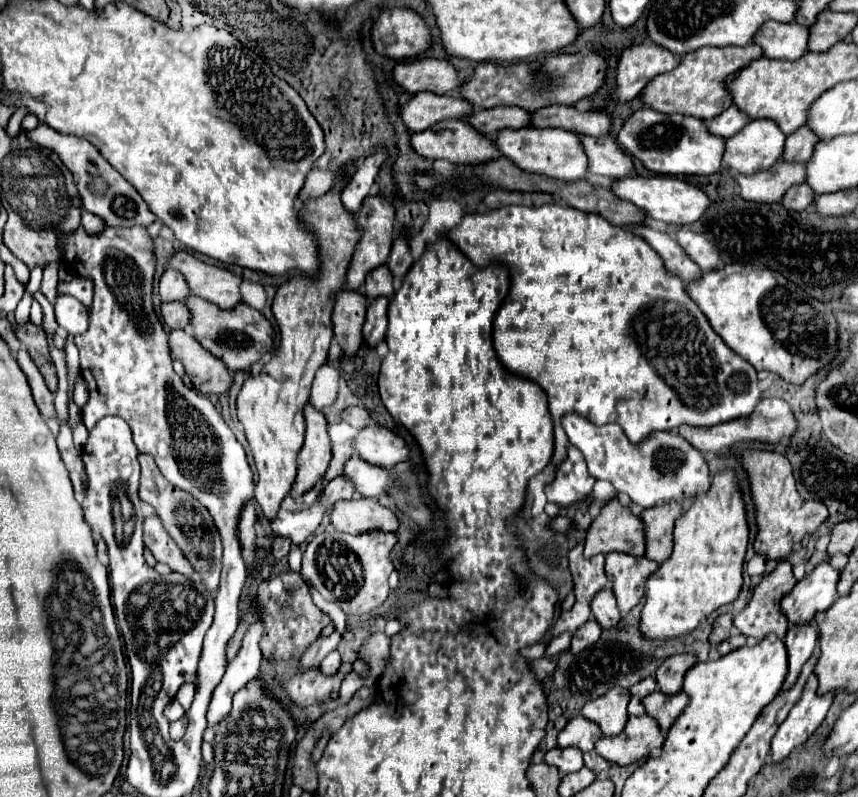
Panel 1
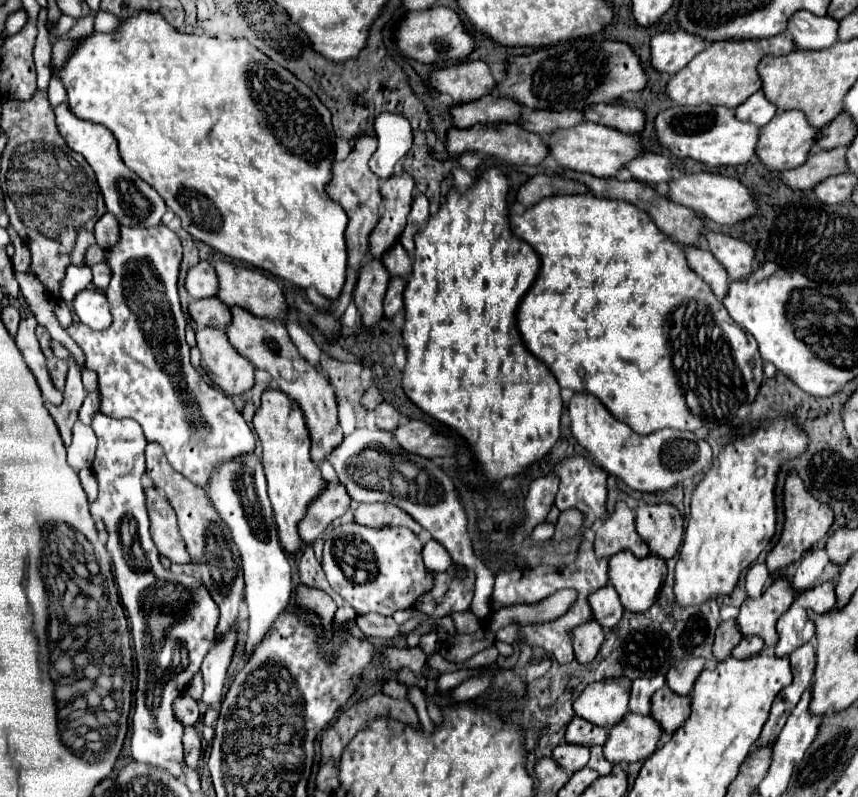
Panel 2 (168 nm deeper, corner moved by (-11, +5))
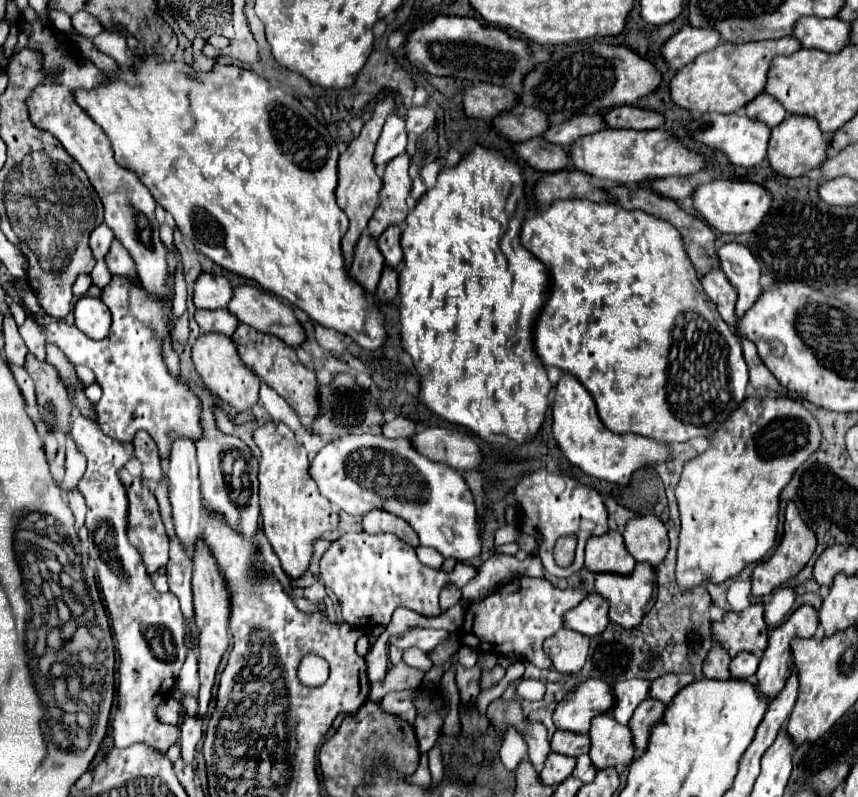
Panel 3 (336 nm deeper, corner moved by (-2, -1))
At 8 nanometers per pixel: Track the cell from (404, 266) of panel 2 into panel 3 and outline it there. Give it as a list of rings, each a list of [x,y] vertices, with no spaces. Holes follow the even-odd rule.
[[[390,226],[380,238],[378,238],[378,250],[382,252],[386,266],[398,268],[402,262],[402,248],[400,248],[400,228]]]

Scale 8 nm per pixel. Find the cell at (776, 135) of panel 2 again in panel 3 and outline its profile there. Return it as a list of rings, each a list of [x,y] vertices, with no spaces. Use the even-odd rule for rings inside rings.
[[[790,114],[782,124],[772,128],[770,132],[770,148],[768,148],[768,162],[772,170],[780,176],[802,176],[812,168],[818,168],[826,160],[828,138],[822,136],[818,122],[810,116],[794,116]]]

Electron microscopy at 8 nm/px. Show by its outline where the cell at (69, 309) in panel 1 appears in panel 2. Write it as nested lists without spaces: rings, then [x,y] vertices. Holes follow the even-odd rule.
[[[97,288],[81,290],[73,300],[73,310],[79,316],[79,320],[91,330],[105,330],[113,322],[107,298]]]

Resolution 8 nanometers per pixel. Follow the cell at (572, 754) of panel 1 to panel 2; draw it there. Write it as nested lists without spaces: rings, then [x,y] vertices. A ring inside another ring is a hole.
[[[559,744],[553,750],[553,760],[569,774],[581,770],[589,762],[589,746],[571,746],[571,744]]]

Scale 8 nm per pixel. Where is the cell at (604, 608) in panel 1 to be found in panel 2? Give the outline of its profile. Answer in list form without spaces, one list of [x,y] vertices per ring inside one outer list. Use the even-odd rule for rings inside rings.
[[[607,584],[601,590],[589,594],[587,602],[589,602],[591,610],[593,610],[593,618],[603,628],[615,626],[615,622],[619,622],[619,618],[623,616],[623,606],[621,606],[619,596],[617,596],[617,592],[615,592],[615,588],[611,584]]]

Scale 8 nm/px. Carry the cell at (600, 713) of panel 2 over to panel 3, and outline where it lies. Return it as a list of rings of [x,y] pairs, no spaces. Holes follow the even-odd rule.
[[[586,680],[570,690],[554,710],[554,724],[560,730],[586,734],[590,722],[598,714],[614,708],[614,690],[602,680]]]

